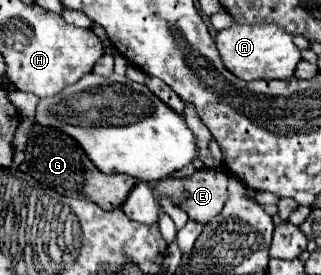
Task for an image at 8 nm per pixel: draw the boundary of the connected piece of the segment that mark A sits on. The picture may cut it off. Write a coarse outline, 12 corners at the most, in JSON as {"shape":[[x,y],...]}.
{"shape":[[231,25],[215,37],[243,81],[291,79],[301,51],[279,25]]}

